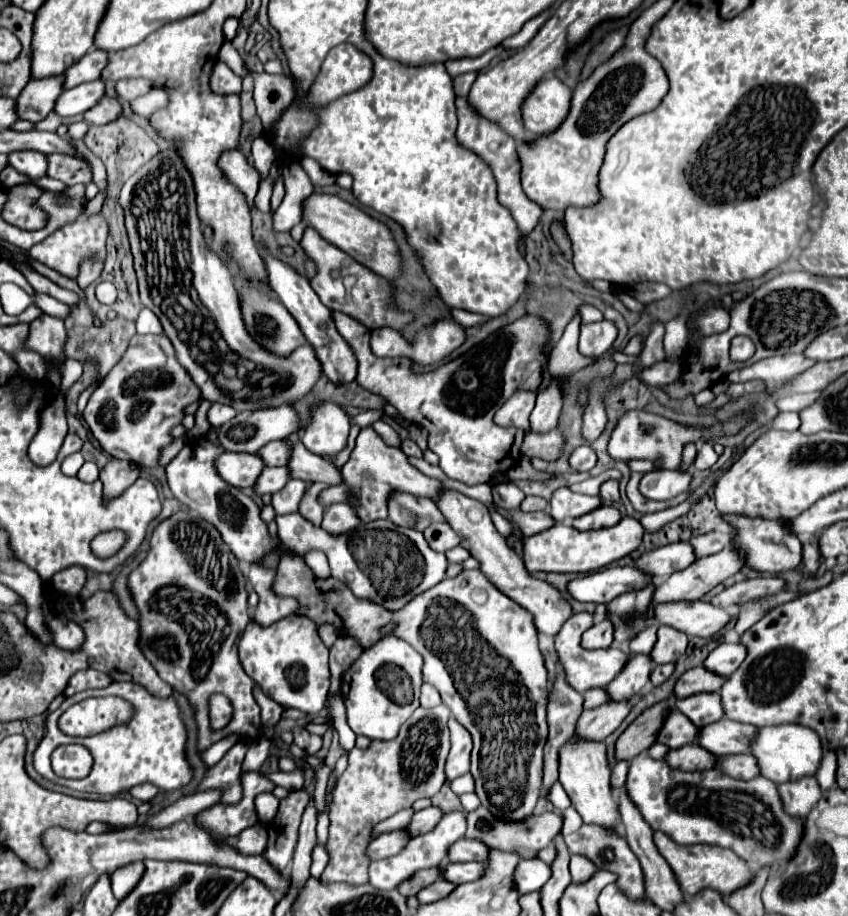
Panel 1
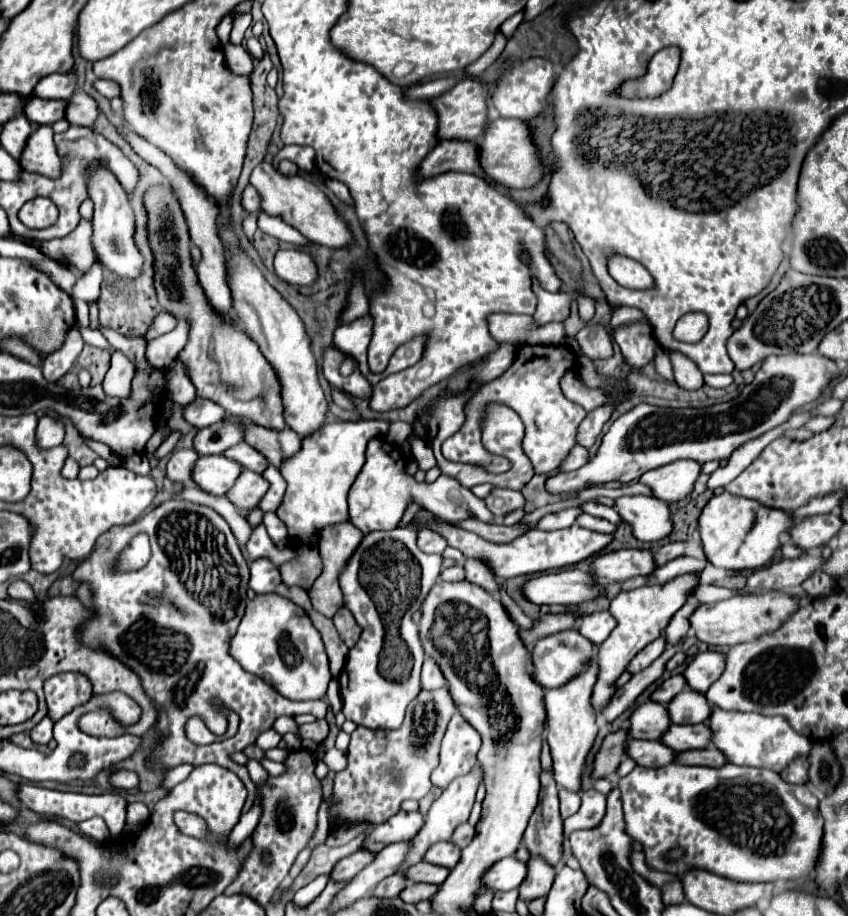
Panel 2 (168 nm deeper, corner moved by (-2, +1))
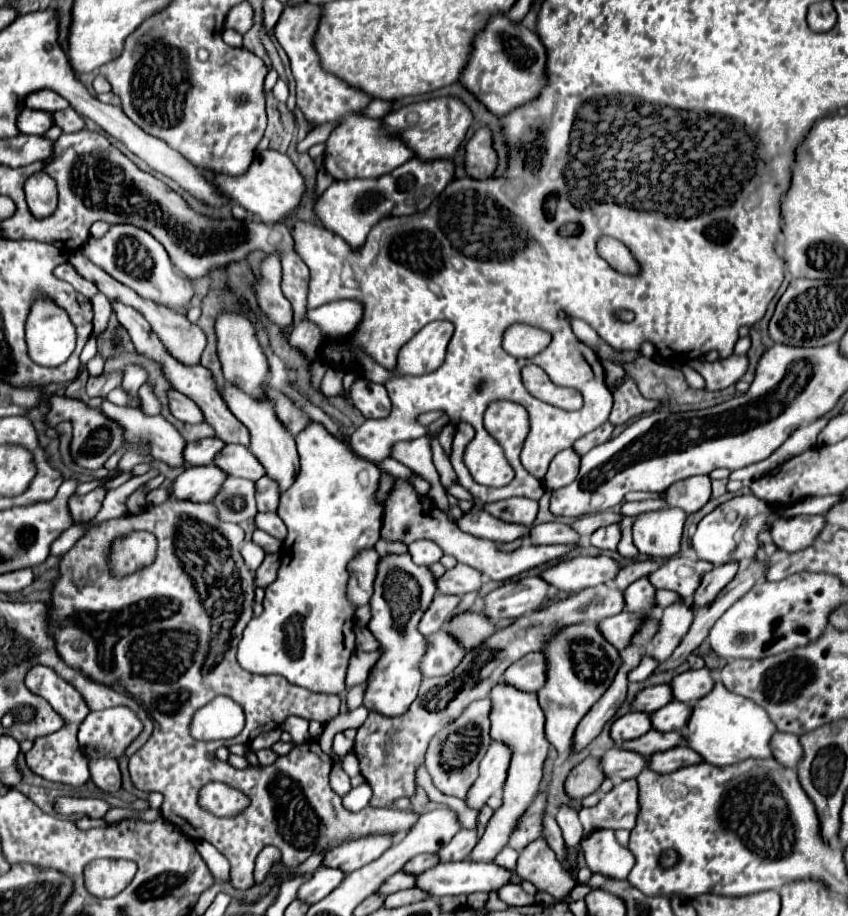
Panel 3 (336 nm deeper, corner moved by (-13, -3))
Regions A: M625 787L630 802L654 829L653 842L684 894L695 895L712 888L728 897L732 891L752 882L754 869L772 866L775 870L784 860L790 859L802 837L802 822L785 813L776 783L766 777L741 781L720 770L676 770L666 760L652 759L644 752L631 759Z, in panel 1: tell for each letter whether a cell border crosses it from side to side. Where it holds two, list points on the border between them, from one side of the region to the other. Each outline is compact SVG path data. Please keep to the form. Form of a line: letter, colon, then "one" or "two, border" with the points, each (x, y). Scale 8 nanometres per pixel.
A: two, border (654, 830), (662, 830), (674, 841), (681, 844), (706, 843), (729, 848), (753, 870)

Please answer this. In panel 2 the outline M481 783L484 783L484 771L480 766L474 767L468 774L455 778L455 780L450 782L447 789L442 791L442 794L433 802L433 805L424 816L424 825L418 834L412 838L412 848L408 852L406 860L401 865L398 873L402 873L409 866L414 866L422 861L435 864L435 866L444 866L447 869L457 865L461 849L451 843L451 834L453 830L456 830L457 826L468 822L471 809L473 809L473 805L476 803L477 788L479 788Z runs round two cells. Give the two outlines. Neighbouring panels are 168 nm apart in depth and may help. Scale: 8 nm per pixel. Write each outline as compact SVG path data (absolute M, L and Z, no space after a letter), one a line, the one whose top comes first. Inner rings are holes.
M480 766L474 767L468 774L455 778L455 780L450 782L447 789L442 791L442 794L433 802L433 805L424 816L424 825L418 834L412 838L412 848L408 852L406 860L401 865L398 873L402 873L409 866L422 862L423 855L431 845L439 841L450 841L453 830L456 830L457 826L468 822L471 809L473 809L473 805L476 803L477 788L479 788L481 783L484 783L484 771Z
M439 841L431 845L423 855L423 861L450 869L457 865L461 849L451 841Z

